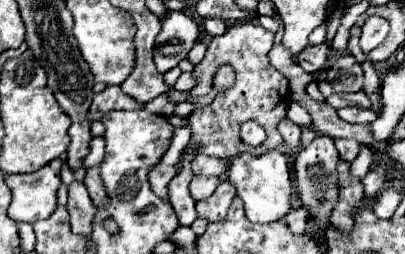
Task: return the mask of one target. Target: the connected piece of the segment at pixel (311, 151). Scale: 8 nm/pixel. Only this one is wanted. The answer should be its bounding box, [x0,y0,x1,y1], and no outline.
[295,134,339,228]

